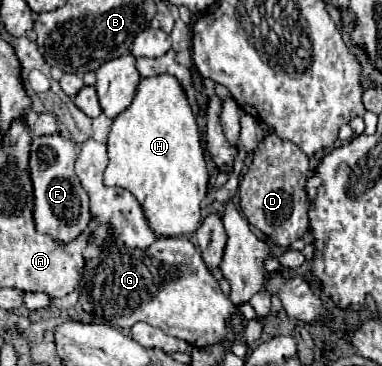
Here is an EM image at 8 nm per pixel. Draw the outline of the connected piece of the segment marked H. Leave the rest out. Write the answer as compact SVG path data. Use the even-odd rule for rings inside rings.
M159 74L141 78L131 106L113 120L107 152L109 166L105 170L105 184L129 190L143 206L145 218L157 236L181 236L191 234L199 228L199 204L207 194L209 166L201 148L195 114L187 102L183 86L179 86L179 80L175 76Z

